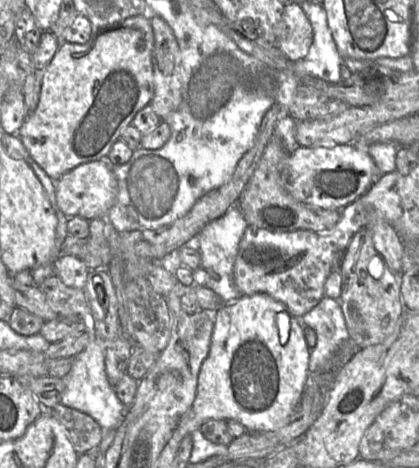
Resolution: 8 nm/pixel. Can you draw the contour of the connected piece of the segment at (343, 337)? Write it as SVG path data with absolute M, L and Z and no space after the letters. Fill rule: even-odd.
M324 296L311 311L298 319L302 326L309 326L317 335L308 366L310 372L315 372L349 339L339 300Z

